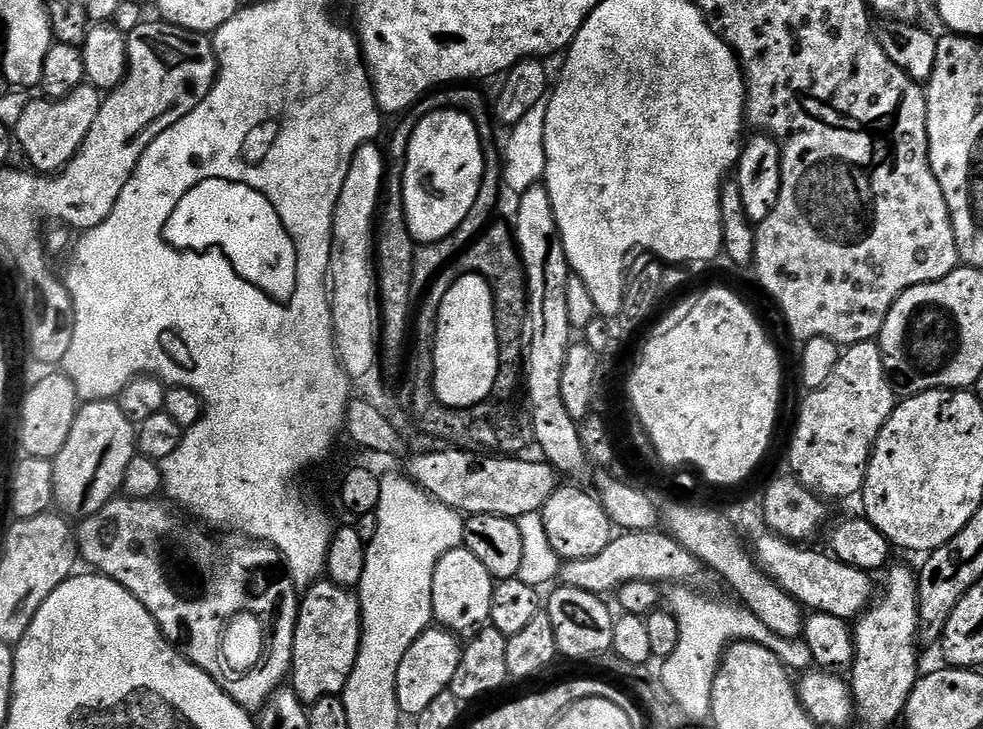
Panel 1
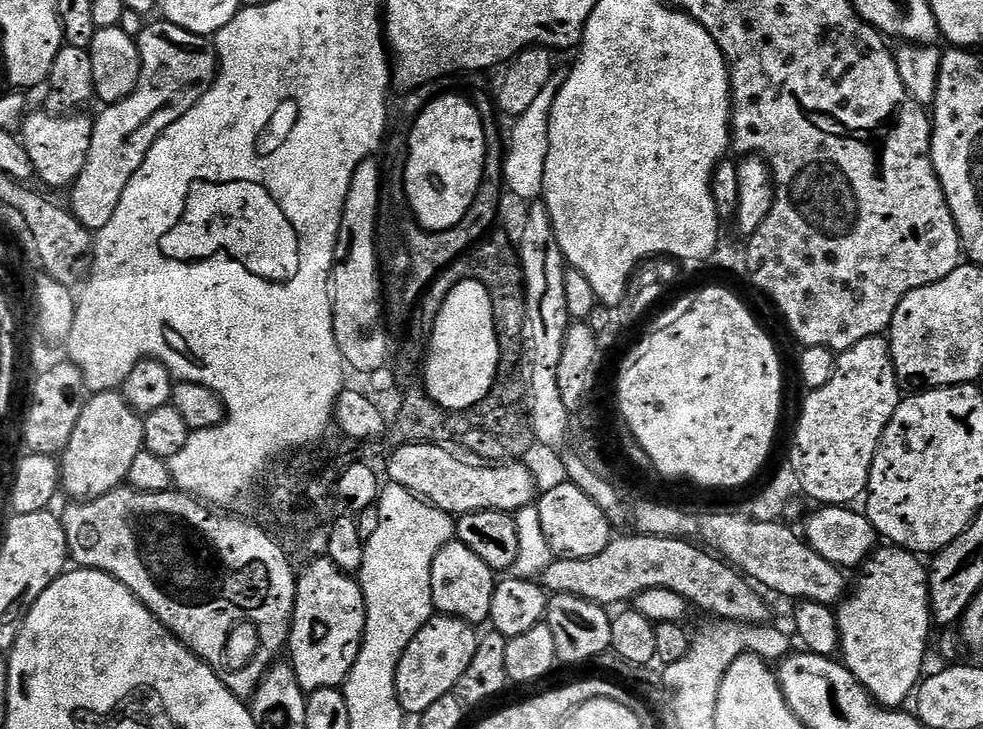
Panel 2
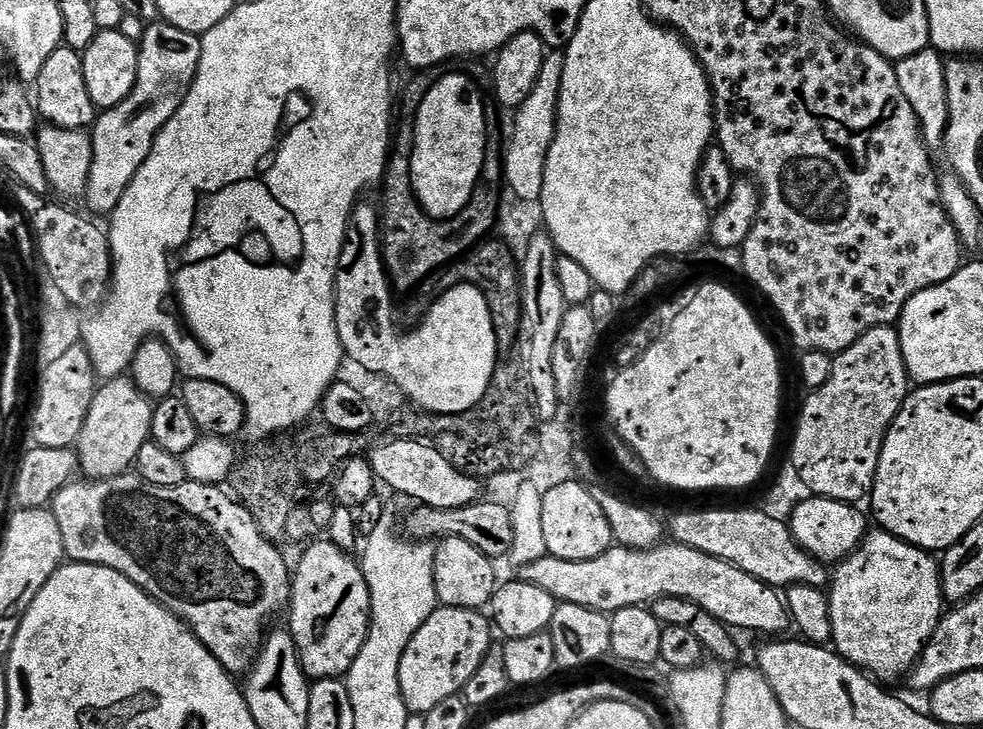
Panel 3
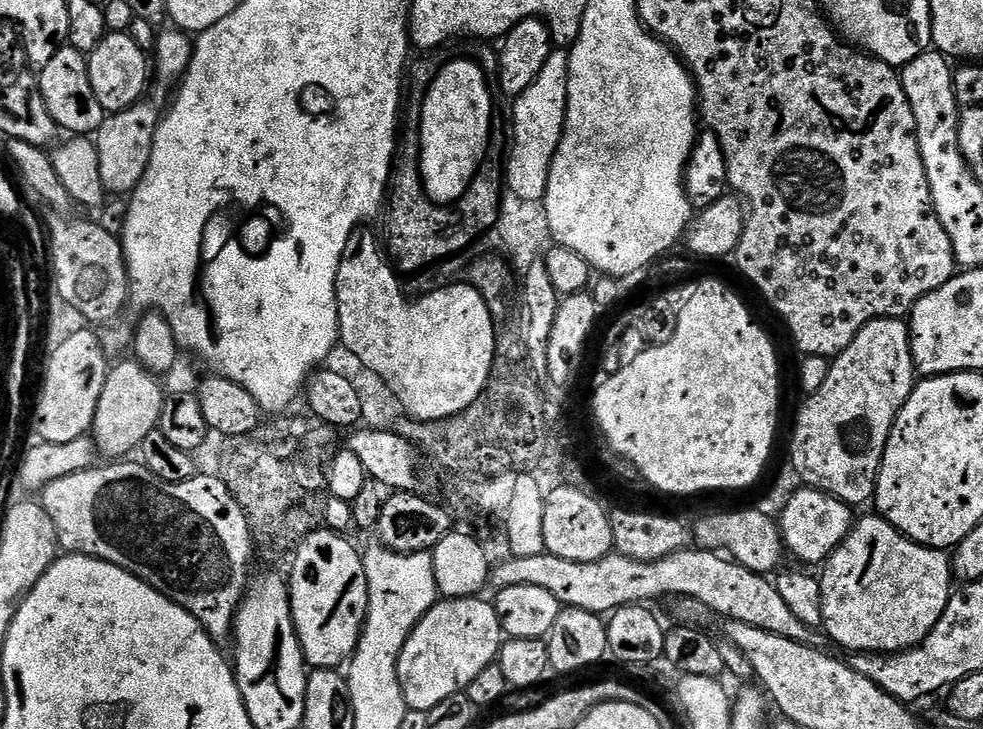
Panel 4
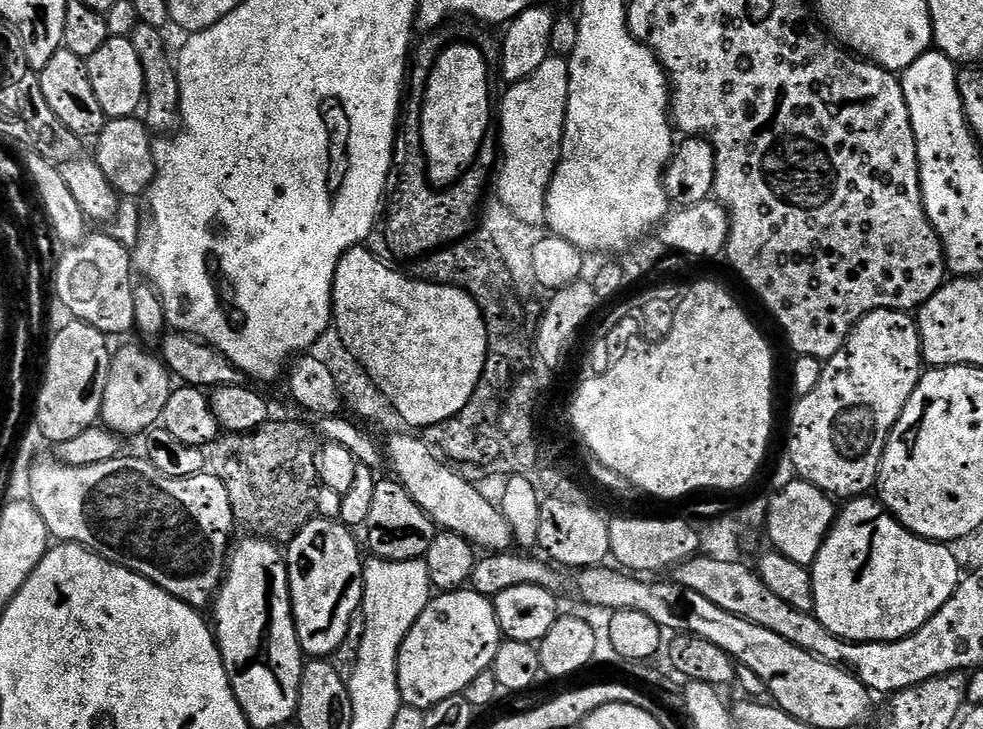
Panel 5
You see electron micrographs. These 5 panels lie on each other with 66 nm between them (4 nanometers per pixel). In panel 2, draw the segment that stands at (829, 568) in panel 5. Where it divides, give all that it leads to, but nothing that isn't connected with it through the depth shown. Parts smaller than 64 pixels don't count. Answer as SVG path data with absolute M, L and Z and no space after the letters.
M880 546L859 569L856 589L835 609L842 663L884 708L903 709L925 675L928 635L934 631L928 593L928 568L919 555L895 546Z

